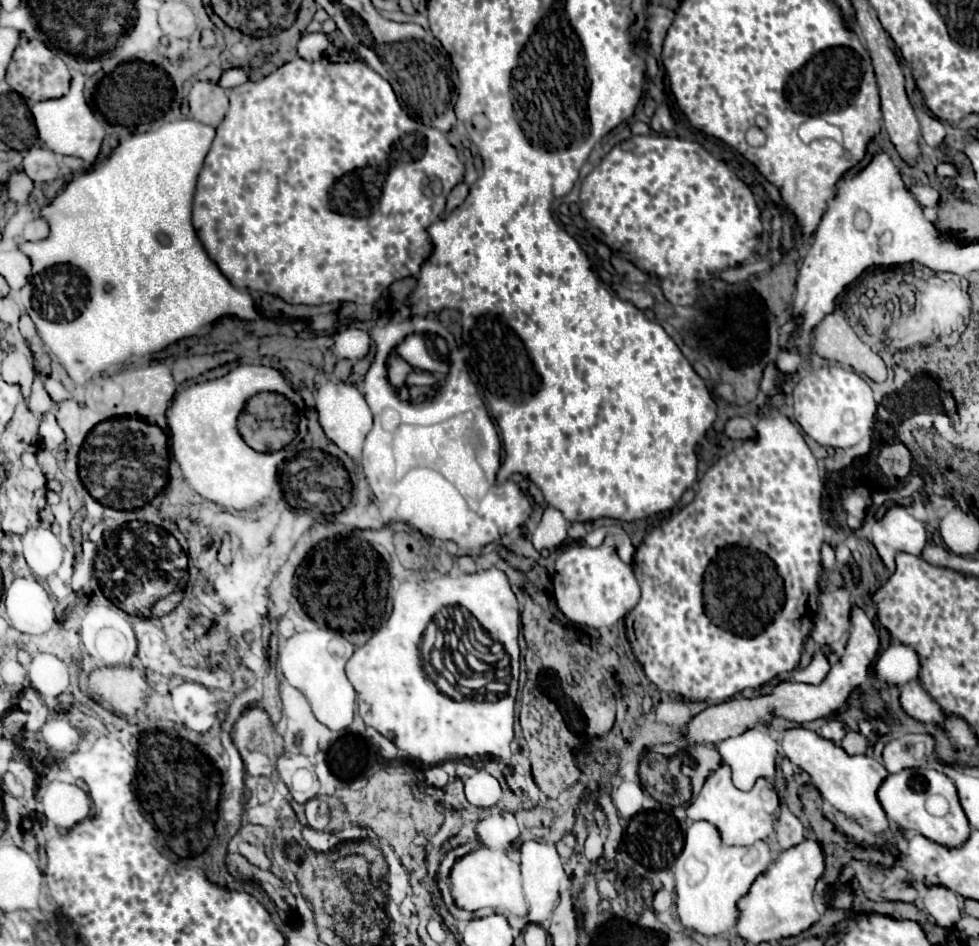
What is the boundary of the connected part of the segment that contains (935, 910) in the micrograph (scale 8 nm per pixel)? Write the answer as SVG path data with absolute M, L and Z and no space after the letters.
M928 888L922 902L926 906L926 912L934 920L934 924L940 928L950 930L962 918L958 896L954 892L948 892L946 888Z

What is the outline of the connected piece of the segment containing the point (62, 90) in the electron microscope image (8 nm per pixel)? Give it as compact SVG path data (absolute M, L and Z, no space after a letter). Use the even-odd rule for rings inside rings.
M24 34L24 40L20 40L20 44L12 56L6 80L12 86L12 90L16 90L18 94L22 94L24 98L30 98L34 102L60 98L60 96L68 94L68 88L70 88L70 72L68 72L66 64L60 58L56 58L54 50L48 48L42 40L28 38L26 34ZM44 66L54 66L54 70L48 72L48 70L44 70Z

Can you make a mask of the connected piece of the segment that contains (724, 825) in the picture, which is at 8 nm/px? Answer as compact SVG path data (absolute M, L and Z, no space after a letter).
M722 762L718 770L706 778L700 794L686 806L686 818L692 822L706 820L714 824L726 846L748 846L756 840L770 842L774 834L774 814L780 808L778 792L766 778L758 778L752 790L742 792L732 784L730 776L730 768Z

